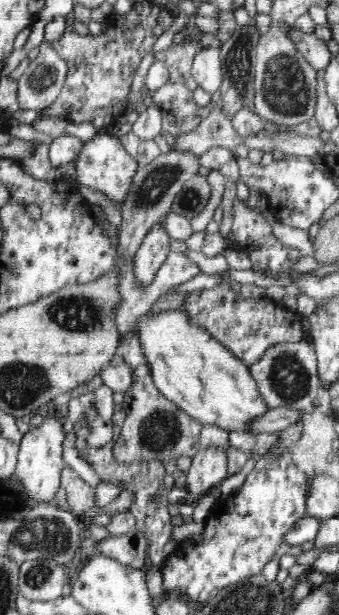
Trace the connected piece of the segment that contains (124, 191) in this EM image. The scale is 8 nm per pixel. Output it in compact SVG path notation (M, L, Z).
M99 132L91 140L84 142L82 152L79 152L76 159L75 174L78 186L84 184L93 190L99 190L121 205L131 191L133 178L138 170L138 163L133 156L125 151L119 139Z

